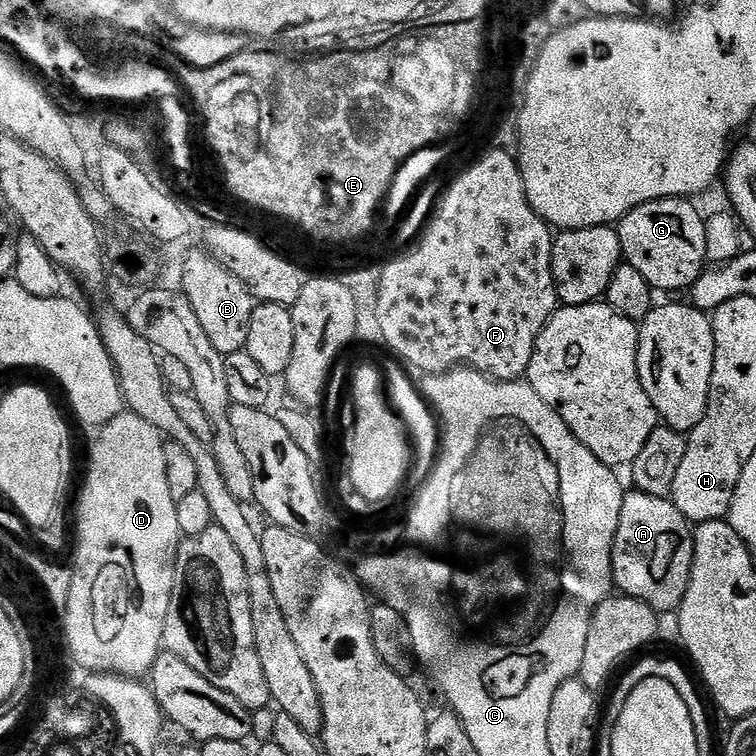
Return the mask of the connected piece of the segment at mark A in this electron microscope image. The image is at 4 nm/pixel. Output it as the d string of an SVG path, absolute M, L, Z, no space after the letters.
M632 490L622 502L622 514L612 547L612 583L623 595L646 602L657 614L675 613L690 582L694 558L693 529L671 499Z

